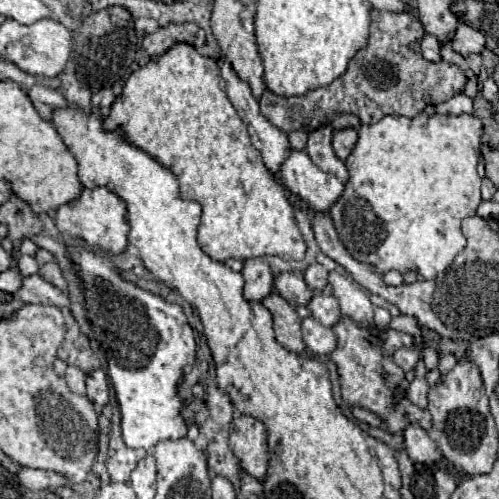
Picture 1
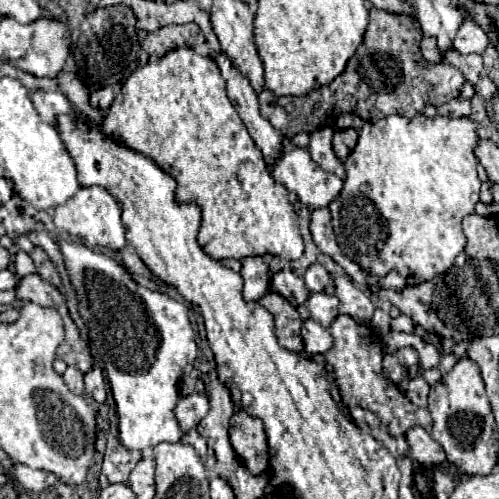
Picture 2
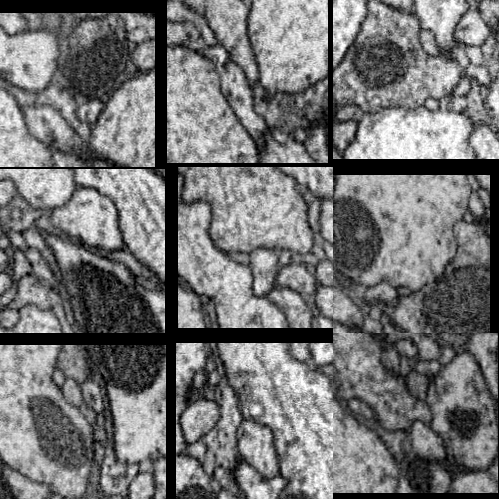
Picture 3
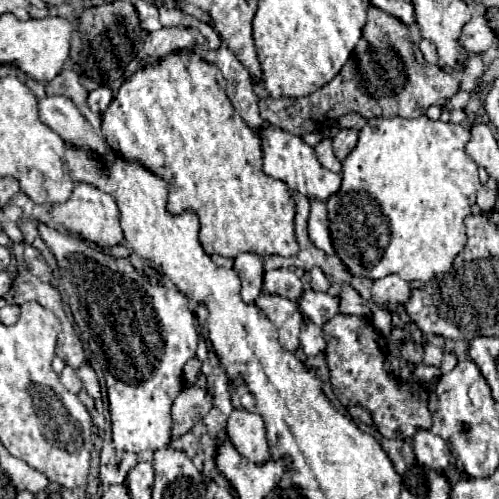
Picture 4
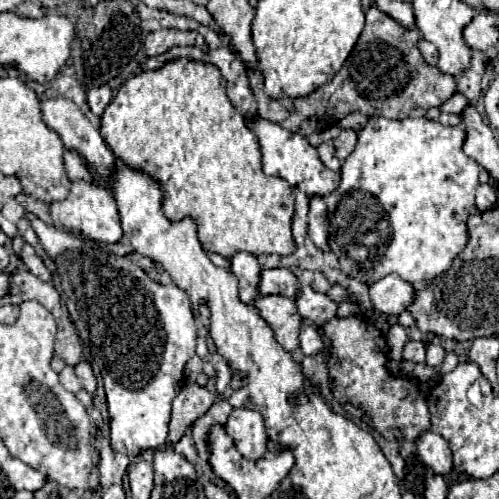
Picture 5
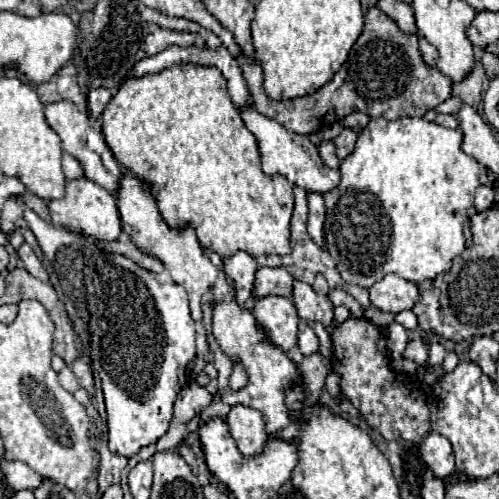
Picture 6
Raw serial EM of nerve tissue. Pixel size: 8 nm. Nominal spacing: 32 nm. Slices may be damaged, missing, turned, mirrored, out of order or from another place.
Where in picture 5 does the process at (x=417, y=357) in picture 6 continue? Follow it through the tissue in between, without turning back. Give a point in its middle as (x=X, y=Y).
(x=416, y=351)

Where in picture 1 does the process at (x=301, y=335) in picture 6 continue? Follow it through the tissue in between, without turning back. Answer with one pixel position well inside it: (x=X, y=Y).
(x=319, y=341)

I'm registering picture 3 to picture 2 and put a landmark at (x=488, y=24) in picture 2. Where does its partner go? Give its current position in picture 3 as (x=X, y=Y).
(x=487, y=16)

